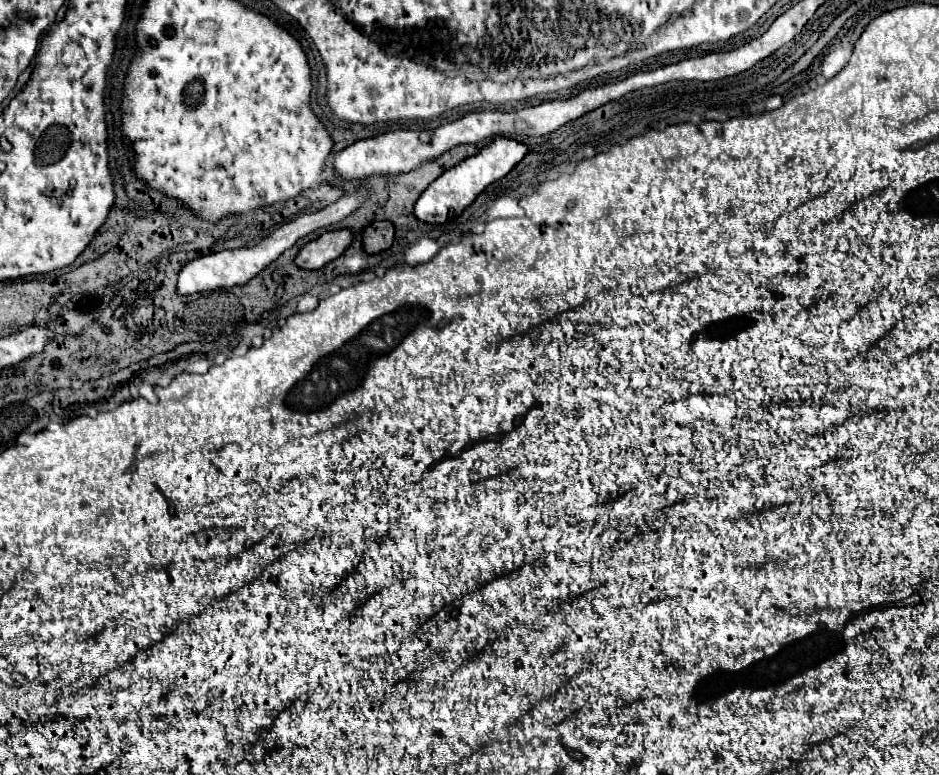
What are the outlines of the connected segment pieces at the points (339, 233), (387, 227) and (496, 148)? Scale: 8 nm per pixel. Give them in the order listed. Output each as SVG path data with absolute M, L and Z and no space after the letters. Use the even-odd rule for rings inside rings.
M337 229L337 231L327 231L315 241L307 243L299 255L295 257L295 263L301 269L321 269L329 261L341 257L345 249L353 243L353 233L351 229Z
M373 221L363 231L363 249L369 255L381 253L393 245L395 225L391 221Z
M495 137L477 155L461 161L457 167L451 167L449 171L445 171L445 175L433 181L433 185L425 189L425 195L417 199L415 217L425 223L445 223L449 219L449 209L455 209L457 213L467 209L477 199L477 195L485 191L487 185L505 177L527 153L529 153L529 147L525 143L517 143L507 137Z

